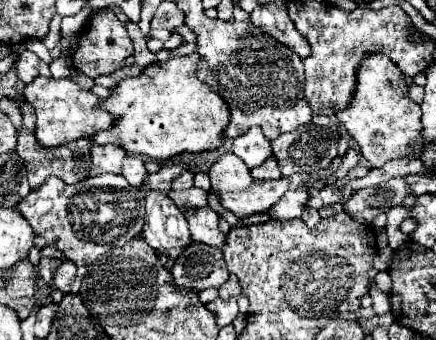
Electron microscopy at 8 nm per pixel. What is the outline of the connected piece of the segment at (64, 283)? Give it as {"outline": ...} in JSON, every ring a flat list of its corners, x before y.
{"outline":[[63,262,53,274,53,286,59,288,63,294,69,294,75,282,75,274,77,274,77,266,73,262]]}

